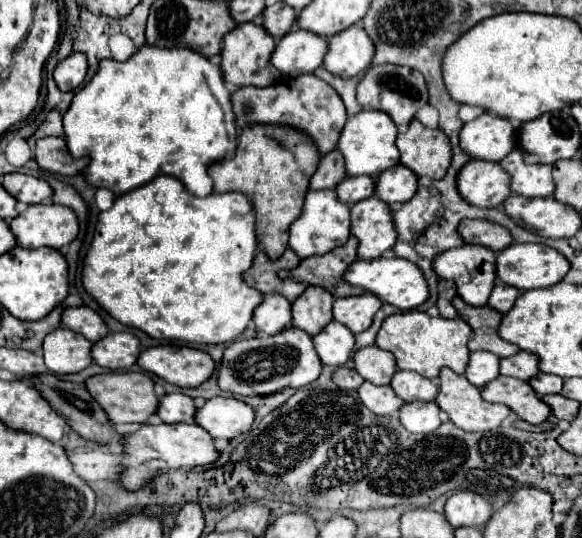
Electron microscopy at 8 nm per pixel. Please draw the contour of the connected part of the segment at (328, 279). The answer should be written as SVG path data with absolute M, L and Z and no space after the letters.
M350 236L350 240L344 246L328 254L316 258L304 258L298 268L284 272L284 278L308 282L312 286L322 286L328 292L332 292L336 298L364 294L366 292L364 288L350 286L348 282L344 282L344 270L358 258L356 250L358 250L358 242L354 236Z

